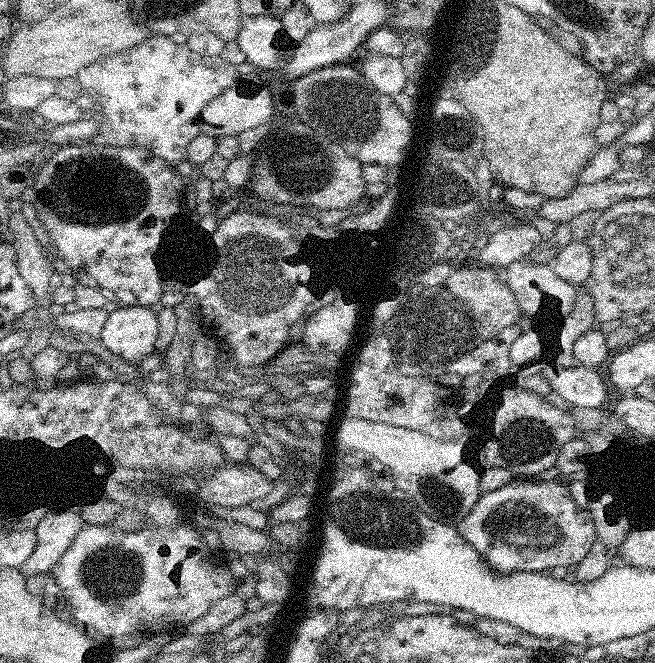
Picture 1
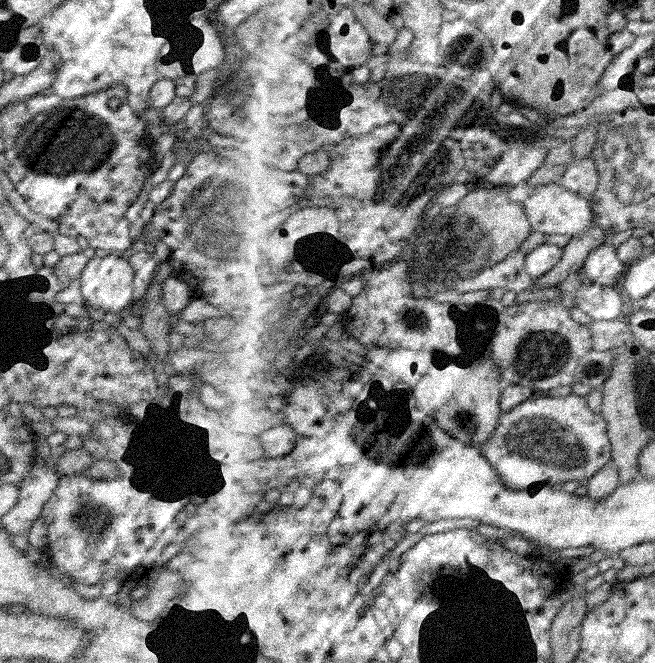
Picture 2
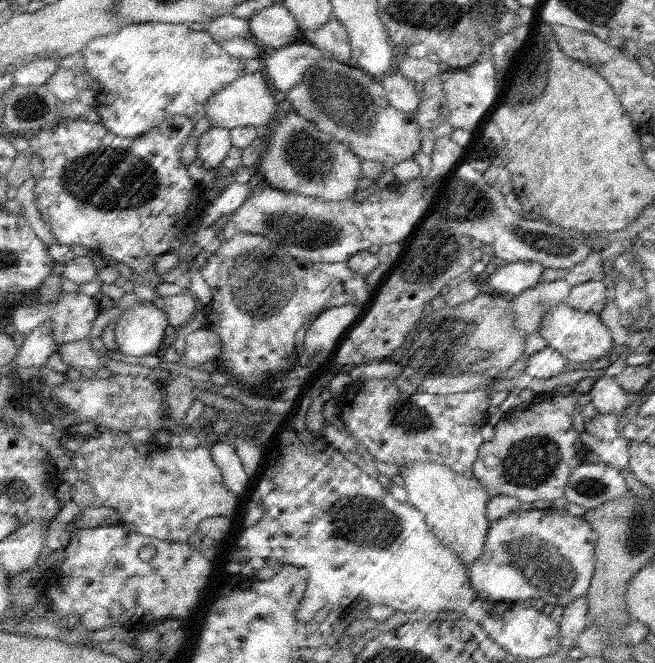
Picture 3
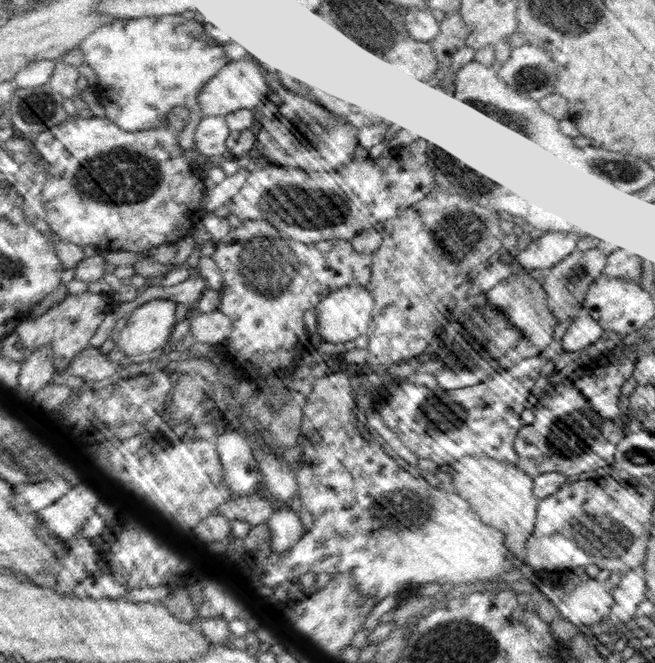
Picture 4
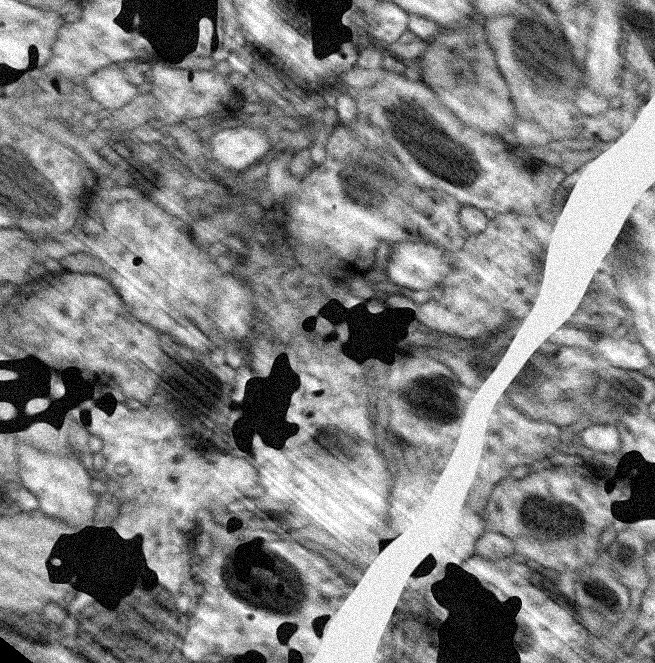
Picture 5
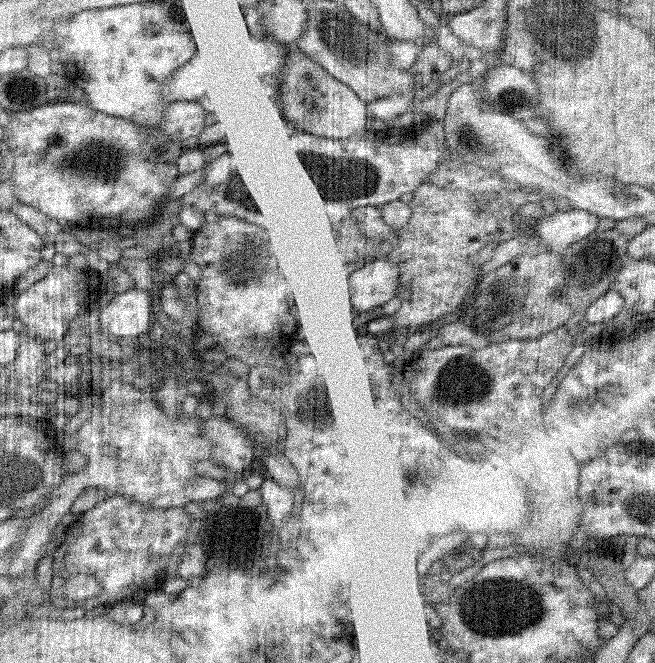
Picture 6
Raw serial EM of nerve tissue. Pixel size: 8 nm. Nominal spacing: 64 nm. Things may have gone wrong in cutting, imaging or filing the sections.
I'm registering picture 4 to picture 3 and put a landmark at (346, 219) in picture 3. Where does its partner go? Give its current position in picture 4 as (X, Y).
(348, 195)

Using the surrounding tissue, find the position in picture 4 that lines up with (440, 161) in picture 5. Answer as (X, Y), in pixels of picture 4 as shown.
(317, 214)

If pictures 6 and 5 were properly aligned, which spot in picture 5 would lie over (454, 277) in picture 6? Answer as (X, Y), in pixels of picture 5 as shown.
(485, 311)

